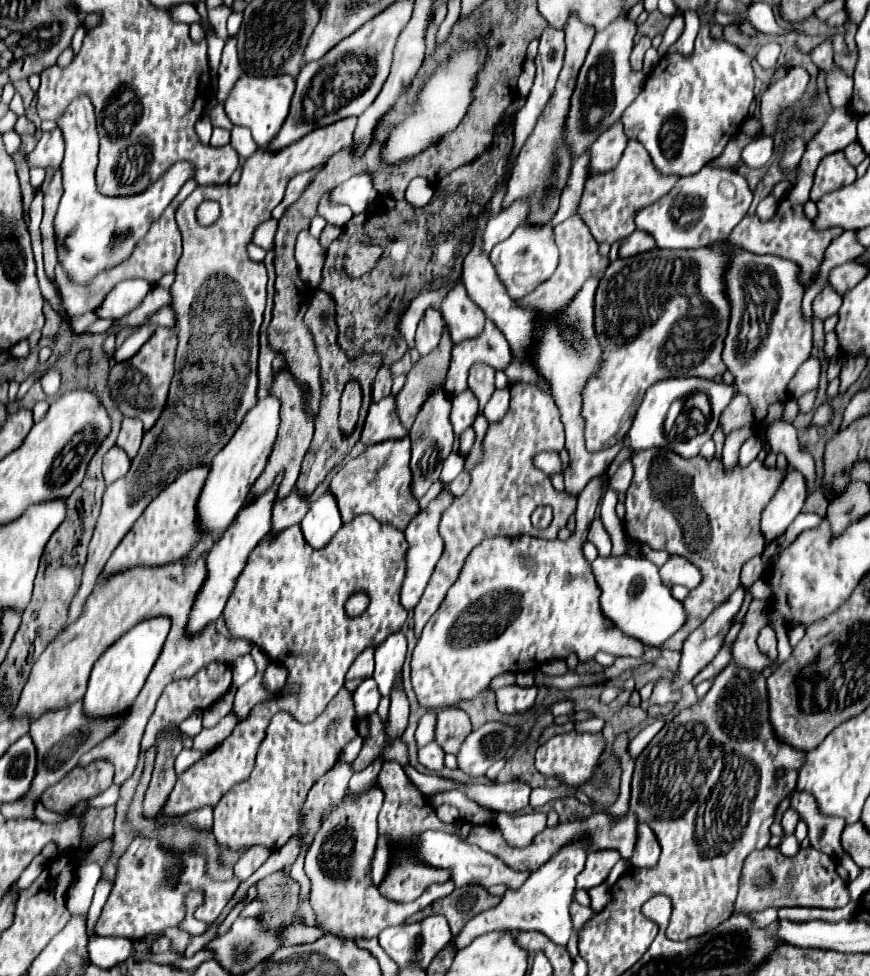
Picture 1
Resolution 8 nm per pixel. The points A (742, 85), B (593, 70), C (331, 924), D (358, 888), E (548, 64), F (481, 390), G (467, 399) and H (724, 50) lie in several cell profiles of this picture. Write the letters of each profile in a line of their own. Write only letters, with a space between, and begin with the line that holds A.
A H
B
C D
E
F
G

